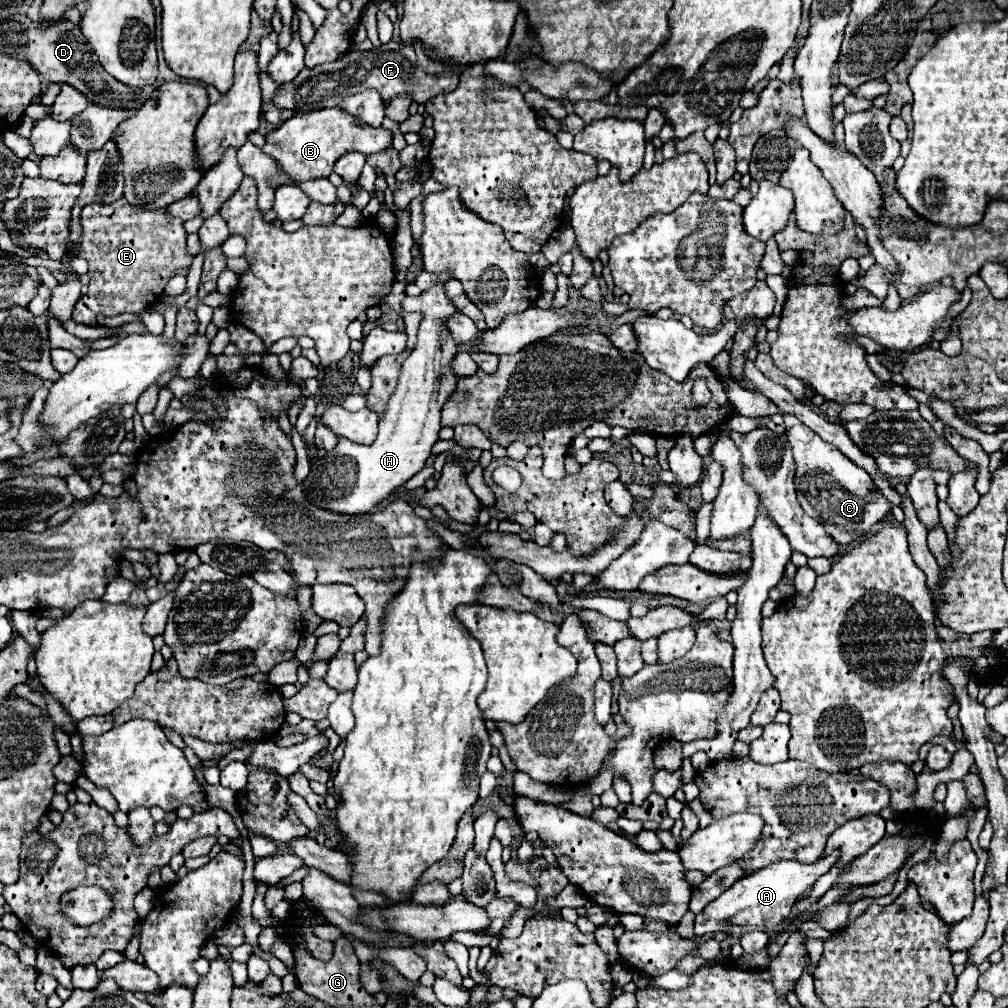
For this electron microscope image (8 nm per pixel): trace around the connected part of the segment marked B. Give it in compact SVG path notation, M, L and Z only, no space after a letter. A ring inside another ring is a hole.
M325 108L319 112L297 114L291 120L283 122L277 130L267 134L265 146L261 150L267 156L271 156L293 182L305 182L329 178L329 174L333 172L333 164L347 152L361 152L369 156L389 148L389 144L391 144L389 130L351 122L351 116L347 116L343 110Z

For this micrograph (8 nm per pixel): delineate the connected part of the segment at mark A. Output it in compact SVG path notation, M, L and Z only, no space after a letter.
M833 852L831 856L821 858L813 864L795 864L795 860L781 860L779 864L771 864L771 868L763 868L751 876L743 876L729 890L725 890L719 898L709 902L703 908L703 912L695 916L695 936L703 938L703 936L717 934L717 932L725 932L727 924L733 924L733 926L749 924L749 926L755 926L771 934L775 926L783 924L789 918L795 898L803 894L809 886L813 886L819 880L819 876L829 872L833 862L837 860L837 854L839 852Z

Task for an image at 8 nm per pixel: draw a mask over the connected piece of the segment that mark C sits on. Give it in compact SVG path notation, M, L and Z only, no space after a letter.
M783 414L783 418L797 464L797 500L807 516L819 520L825 528L829 528L831 536L843 546L861 540L877 522L889 520L893 516L893 504L877 490L871 476L863 468L853 464L835 446L821 440L793 414Z

